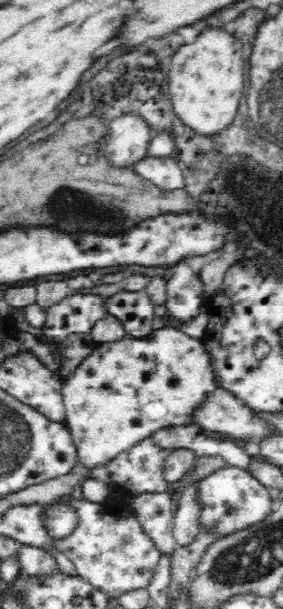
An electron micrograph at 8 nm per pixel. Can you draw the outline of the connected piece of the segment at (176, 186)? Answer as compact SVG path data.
M145 157L132 166L133 172L144 177L165 192L176 192L185 187L183 171L177 164L177 157Z

